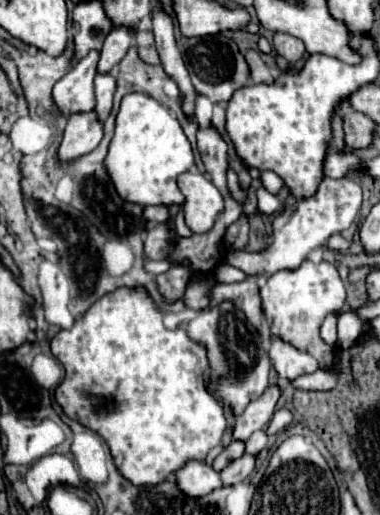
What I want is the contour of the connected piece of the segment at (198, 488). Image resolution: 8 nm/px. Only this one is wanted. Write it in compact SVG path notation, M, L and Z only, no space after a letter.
M189 460L177 472L177 484L191 498L199 498L201 494L209 494L215 488L223 486L223 480L221 480L221 474L213 466L209 466L207 462Z

